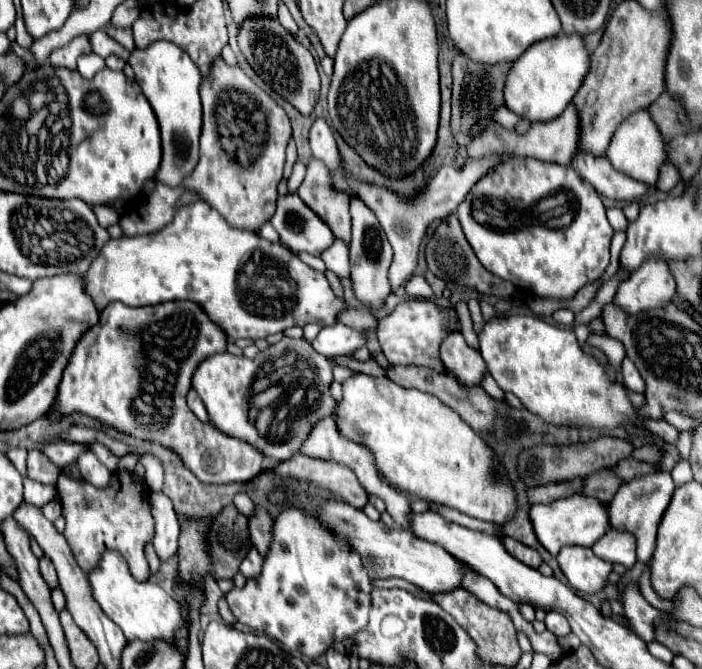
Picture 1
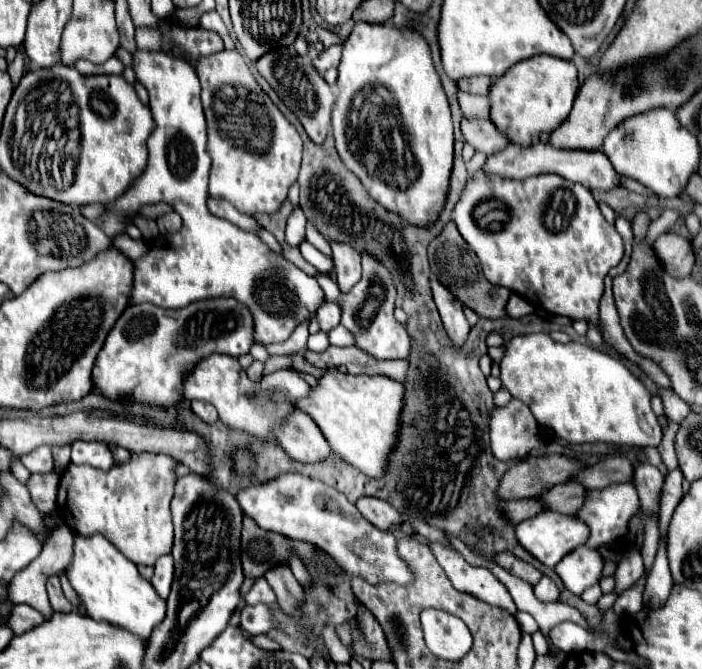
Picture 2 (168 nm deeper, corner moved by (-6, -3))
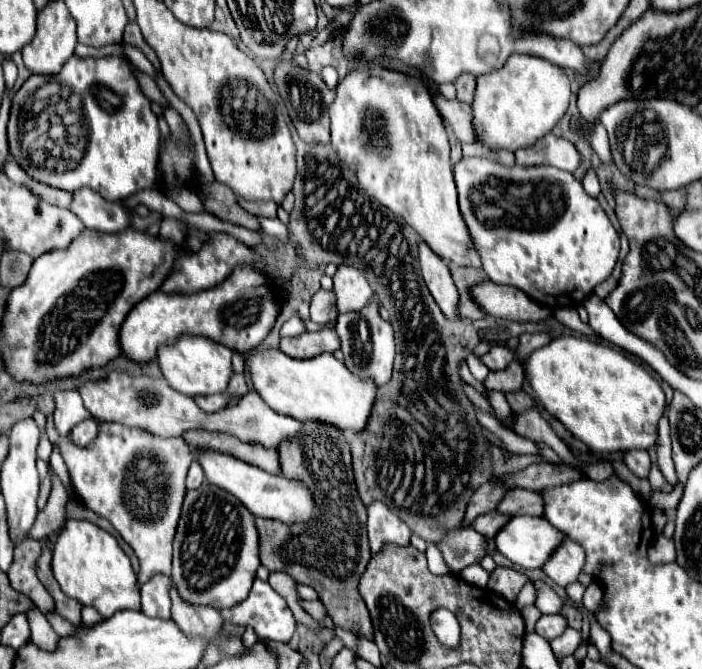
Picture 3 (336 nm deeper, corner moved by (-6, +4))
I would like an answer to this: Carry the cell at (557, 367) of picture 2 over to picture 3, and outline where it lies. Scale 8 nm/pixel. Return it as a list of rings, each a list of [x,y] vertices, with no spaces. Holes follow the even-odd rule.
[[[563,335],[549,345],[533,351],[527,361],[527,379],[543,401],[545,409],[559,419],[575,439],[583,441],[595,453],[615,453],[627,449],[649,449],[657,441],[657,423],[667,409],[661,385],[623,351],[583,337]]]

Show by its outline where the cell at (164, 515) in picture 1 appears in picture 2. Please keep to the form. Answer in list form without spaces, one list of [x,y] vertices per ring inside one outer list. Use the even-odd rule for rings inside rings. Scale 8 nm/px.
[[[165,554],[155,564],[155,574],[151,578],[151,584],[155,586],[159,596],[167,598],[171,590],[171,582],[173,582],[173,556]]]

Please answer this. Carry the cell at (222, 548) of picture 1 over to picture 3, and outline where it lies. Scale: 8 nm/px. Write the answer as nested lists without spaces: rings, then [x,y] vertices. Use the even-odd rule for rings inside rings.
[[[303,421],[301,433],[293,441],[279,445],[279,457],[283,475],[301,479],[311,491],[315,509],[309,521],[295,525],[285,525],[275,519],[257,519],[261,565],[269,571],[285,571],[297,583],[303,581],[313,587],[337,627],[373,639],[369,611],[357,589],[361,573],[365,573],[371,559],[367,509],[355,487],[351,449],[345,435],[323,421]]]

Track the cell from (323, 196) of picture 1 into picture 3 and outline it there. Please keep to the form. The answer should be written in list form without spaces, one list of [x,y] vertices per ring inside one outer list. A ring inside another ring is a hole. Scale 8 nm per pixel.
[[[341,265],[333,281],[335,281],[333,291],[337,293],[339,313],[351,313],[351,311],[359,313],[373,297],[369,283],[365,281],[363,273],[357,271],[355,267]]]

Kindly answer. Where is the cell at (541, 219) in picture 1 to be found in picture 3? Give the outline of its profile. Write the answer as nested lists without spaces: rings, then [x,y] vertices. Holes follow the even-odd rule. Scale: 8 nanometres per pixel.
[[[463,157],[453,165],[459,191],[459,207],[469,233],[479,251],[483,271],[493,283],[513,285],[537,303],[557,307],[579,307],[589,297],[595,285],[603,283],[619,259],[619,235],[601,205],[589,197],[581,183],[567,171],[537,165],[537,167],[505,167],[491,157]]]

